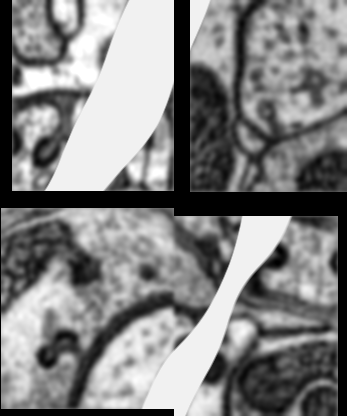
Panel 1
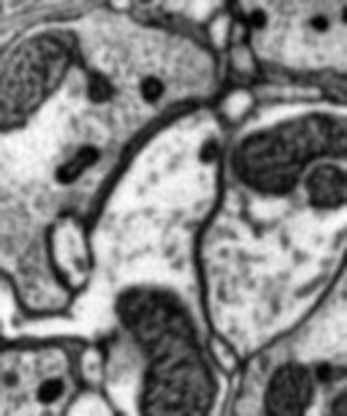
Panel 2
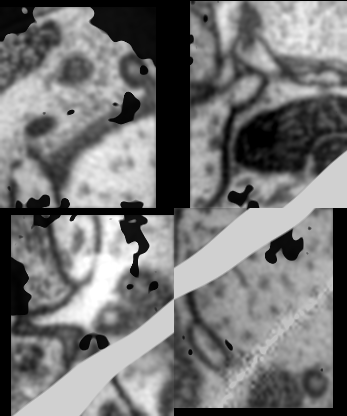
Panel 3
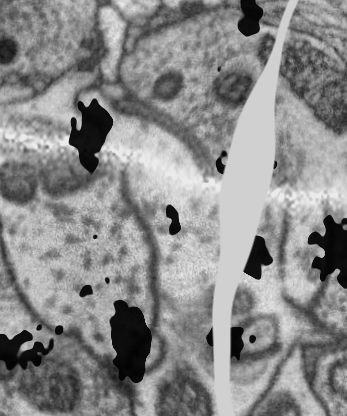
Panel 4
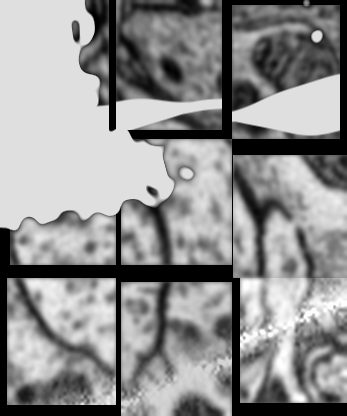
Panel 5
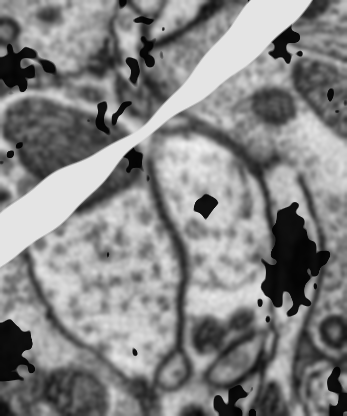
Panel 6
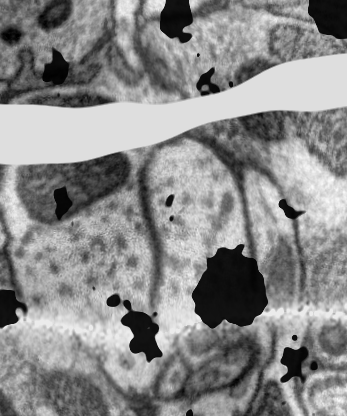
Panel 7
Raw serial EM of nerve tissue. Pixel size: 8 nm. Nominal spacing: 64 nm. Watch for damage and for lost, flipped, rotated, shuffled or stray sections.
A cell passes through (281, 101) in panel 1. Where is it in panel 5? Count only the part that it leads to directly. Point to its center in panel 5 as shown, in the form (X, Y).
(97, 260)

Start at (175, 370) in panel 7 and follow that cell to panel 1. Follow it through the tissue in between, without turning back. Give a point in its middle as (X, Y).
(249, 140)

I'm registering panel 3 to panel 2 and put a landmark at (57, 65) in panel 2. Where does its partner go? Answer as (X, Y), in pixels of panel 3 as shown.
(38, 53)

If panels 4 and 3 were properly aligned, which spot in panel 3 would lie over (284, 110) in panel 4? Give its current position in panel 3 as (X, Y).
(36, 87)

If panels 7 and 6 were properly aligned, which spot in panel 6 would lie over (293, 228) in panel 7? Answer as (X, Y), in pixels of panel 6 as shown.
(308, 196)

